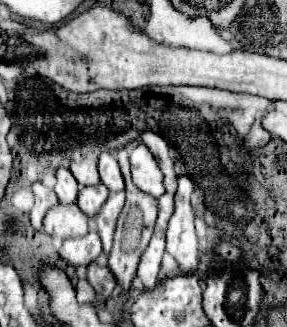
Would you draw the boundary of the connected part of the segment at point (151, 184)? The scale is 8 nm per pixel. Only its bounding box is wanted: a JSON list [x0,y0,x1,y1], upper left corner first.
[130,144,164,198]

